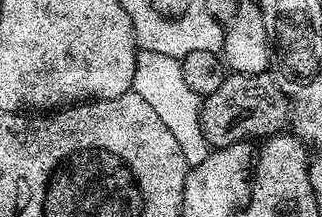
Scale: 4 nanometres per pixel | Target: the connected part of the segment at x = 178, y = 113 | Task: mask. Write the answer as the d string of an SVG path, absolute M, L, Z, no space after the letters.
M156 50L139 51L132 91L140 94L140 98L144 98L144 102L148 102L152 110L156 110L160 122L168 126L170 133L176 137L176 143L180 145L180 151L184 153L187 165L190 168L200 166L200 162L204 162L212 149L206 143L204 130L200 126L202 100L185 84L181 59L168 54L156 54Z

